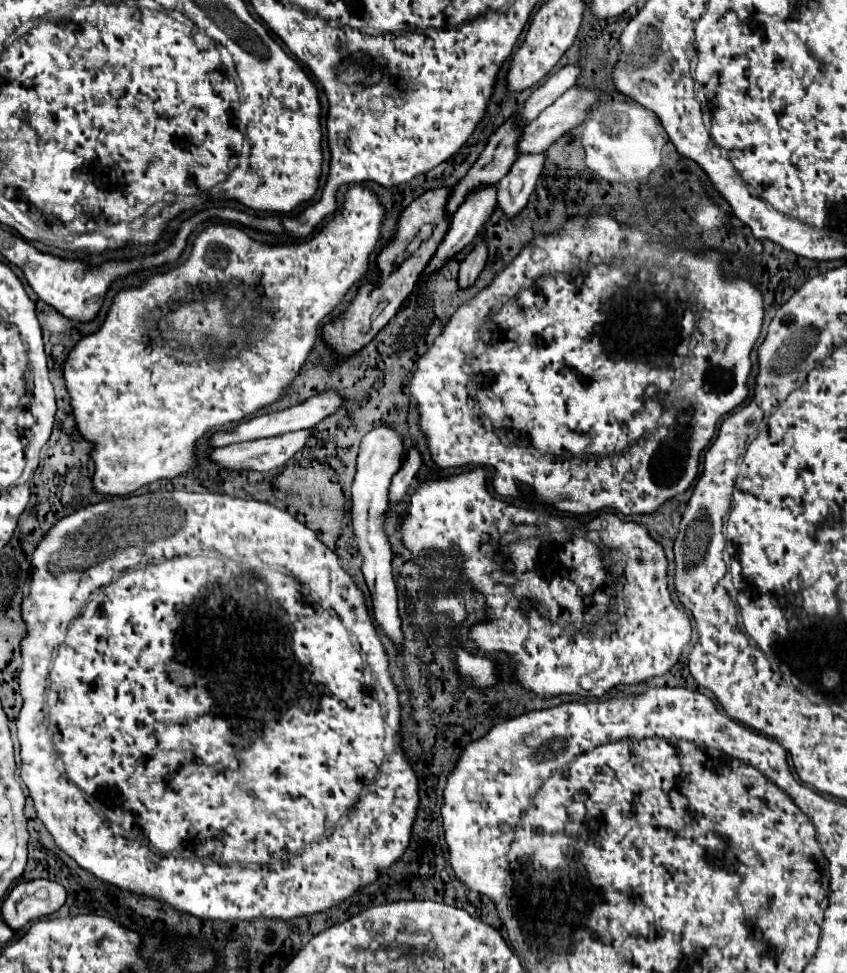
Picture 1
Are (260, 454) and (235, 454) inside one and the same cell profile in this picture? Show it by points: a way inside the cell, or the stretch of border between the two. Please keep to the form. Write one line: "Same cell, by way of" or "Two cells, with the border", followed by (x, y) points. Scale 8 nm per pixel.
Same cell, by way of (248, 452)

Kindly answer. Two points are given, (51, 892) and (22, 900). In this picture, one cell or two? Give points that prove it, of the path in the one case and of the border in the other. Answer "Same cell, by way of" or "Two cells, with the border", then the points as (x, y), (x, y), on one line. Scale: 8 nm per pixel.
Same cell, by way of (50, 909)

